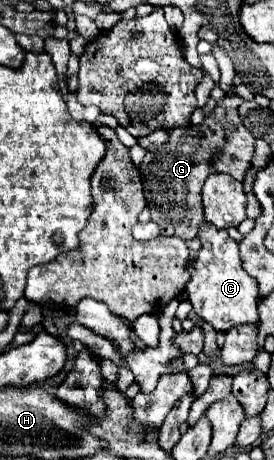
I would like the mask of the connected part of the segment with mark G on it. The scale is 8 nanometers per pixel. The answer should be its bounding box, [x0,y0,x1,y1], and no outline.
[139,88,255,240]

